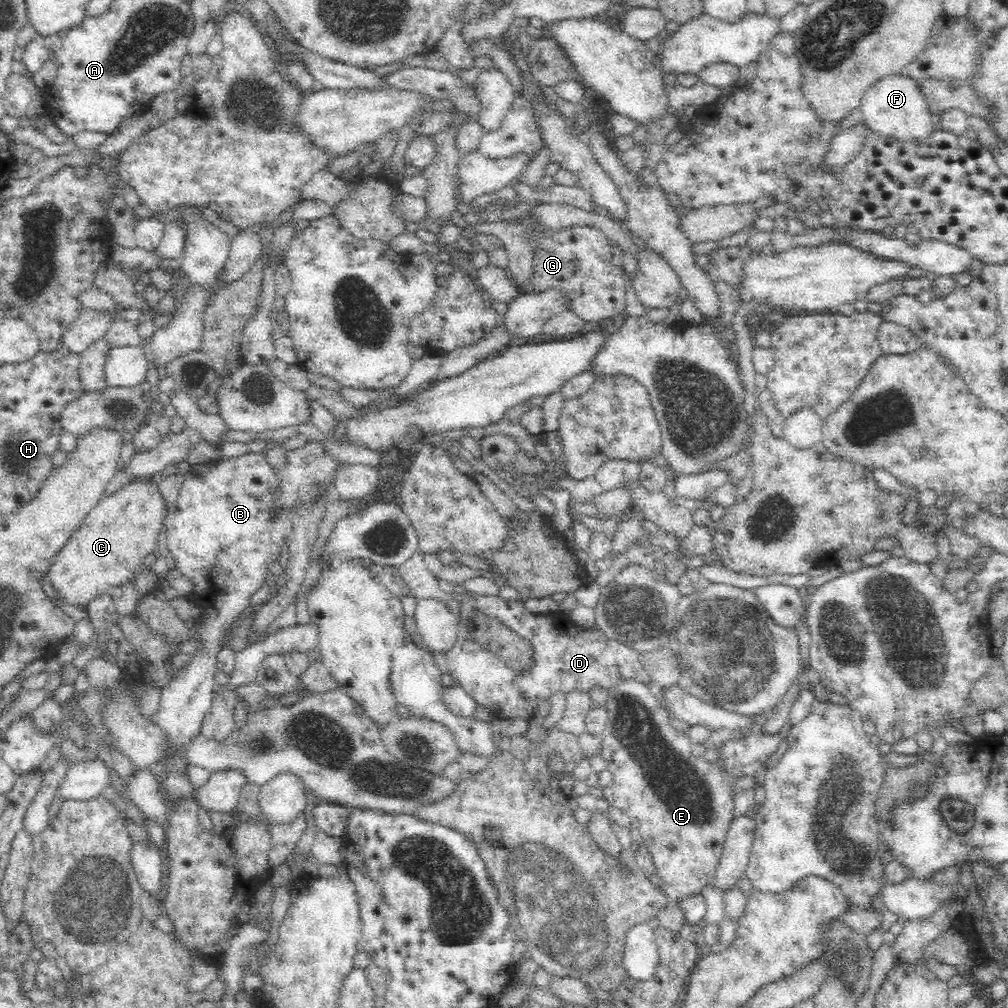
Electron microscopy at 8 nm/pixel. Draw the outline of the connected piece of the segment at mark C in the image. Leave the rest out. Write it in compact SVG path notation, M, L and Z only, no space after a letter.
M143 478L128 482L122 488L118 488L114 494L104 496L90 509L82 526L58 552L56 562L50 568L49 578L67 603L74 606L88 604L98 594L106 593L111 588L118 588L118 584L122 581L132 580L138 573L140 561L158 547L158 538L164 526L167 526L168 500L160 492L162 479L149 479Z

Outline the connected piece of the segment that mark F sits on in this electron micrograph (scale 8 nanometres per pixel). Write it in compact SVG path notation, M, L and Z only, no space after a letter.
M905 72L890 73L870 83L860 97L858 110L866 128L902 140L923 137L935 129L917 81Z

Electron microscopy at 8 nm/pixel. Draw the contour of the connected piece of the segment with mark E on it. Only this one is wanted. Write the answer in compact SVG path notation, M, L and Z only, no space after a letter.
M619 674L606 688L608 696L608 722L602 734L603 748L600 756L613 773L613 780L602 789L604 805L615 806L628 816L632 827L642 836L649 850L653 868L659 877L659 886L666 891L669 902L661 909L655 921L659 925L679 932L684 922L680 911L673 905L676 897L700 893L709 884L709 878L720 858L727 828L731 820L731 784L737 778L727 777L715 764L706 764L702 757L690 754L691 742L687 734L676 732L667 721L651 691L652 686L642 677Z

